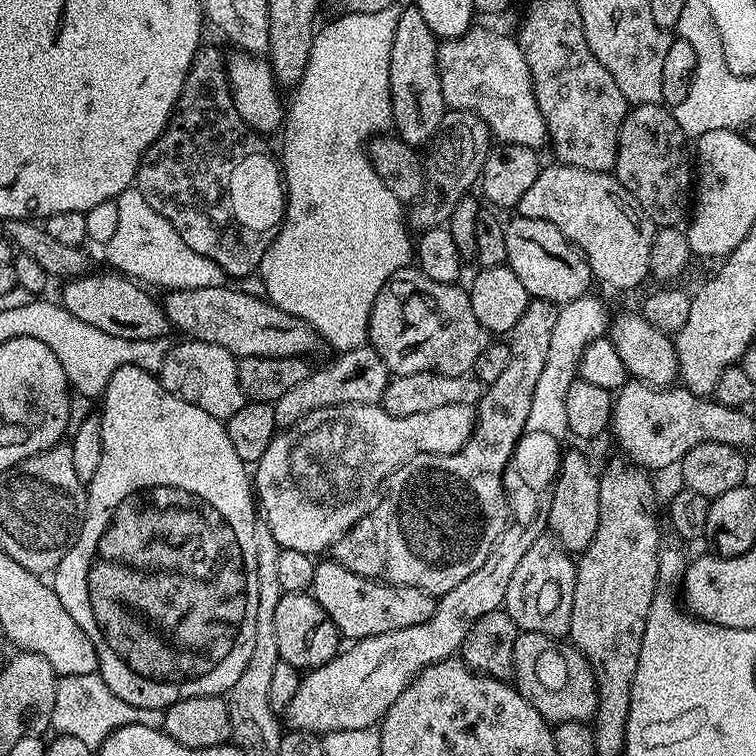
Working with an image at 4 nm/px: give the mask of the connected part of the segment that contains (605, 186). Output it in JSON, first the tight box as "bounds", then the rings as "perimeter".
{"bounds":[519,164,654,288],"perimeter":[[[569,164],[541,167],[534,182],[522,194],[519,215],[558,226],[571,244],[588,260],[593,277],[612,288],[636,288],[650,276],[650,246],[654,225],[638,202],[616,181],[615,175],[582,170]]]}

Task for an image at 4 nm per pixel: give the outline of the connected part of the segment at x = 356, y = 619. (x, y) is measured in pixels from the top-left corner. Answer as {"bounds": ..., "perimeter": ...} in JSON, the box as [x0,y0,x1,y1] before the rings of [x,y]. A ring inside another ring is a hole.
{"bounds":[310,558,436,641],"perimeter":[[[334,558],[324,559],[317,563],[314,570],[310,594],[318,606],[326,610],[341,637],[349,641],[390,634],[390,630],[406,630],[406,626],[418,626],[418,622],[426,622],[434,614],[436,600],[421,588],[401,588],[382,580],[368,580],[365,576],[354,574]]]}

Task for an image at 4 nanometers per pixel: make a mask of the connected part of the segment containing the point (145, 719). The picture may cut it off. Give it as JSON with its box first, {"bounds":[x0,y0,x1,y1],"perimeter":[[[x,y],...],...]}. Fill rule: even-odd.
{"bounds":[52,674,164,750],"perimeter":[[[74,674],[57,679],[52,728],[59,735],[79,738],[86,742],[86,746],[96,750],[106,742],[106,738],[110,738],[112,732],[131,724],[163,729],[164,709],[130,706],[130,702],[122,702],[122,698],[118,698],[118,694],[106,686],[99,674]]]}

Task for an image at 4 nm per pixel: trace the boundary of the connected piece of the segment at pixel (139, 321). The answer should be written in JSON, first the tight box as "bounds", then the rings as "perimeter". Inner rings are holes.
{"bounds":[62,271,170,340],"perimeter":[[[115,271],[96,272],[75,277],[63,285],[62,303],[74,318],[114,334],[114,338],[131,340],[158,340],[167,337],[170,325],[164,313],[164,305],[159,299],[148,296],[149,289],[137,281]]]}

